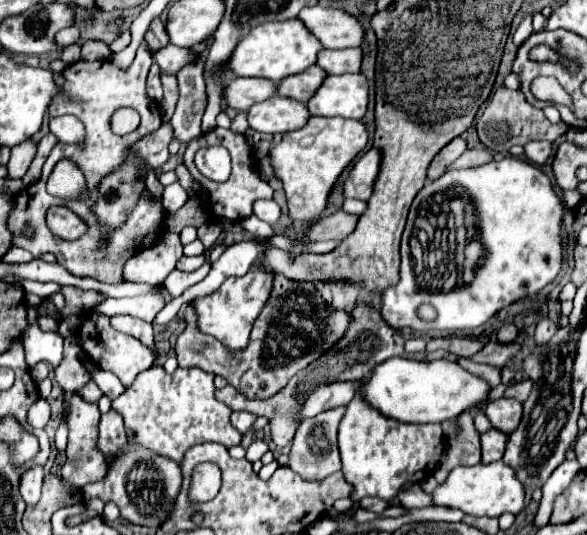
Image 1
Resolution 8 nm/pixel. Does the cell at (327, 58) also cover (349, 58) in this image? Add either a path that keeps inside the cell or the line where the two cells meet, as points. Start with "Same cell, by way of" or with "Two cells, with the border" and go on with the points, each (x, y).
Same cell, by way of (338, 57)

